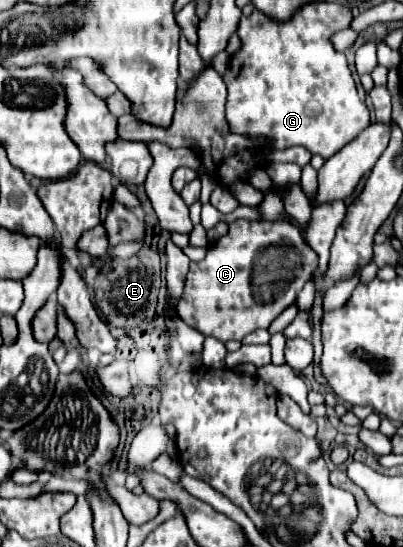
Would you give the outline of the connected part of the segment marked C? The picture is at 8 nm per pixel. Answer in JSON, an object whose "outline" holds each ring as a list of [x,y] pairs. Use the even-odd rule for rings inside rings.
{"outline":[[[235,221],[229,225],[227,235],[207,247],[207,255],[199,263],[191,263],[187,281],[177,305],[181,319],[203,335],[213,335],[217,339],[241,341],[253,329],[267,329],[273,319],[289,307],[297,293],[303,289],[305,281],[317,271],[317,253],[303,241],[299,229],[285,221],[265,223],[265,221]]]}

